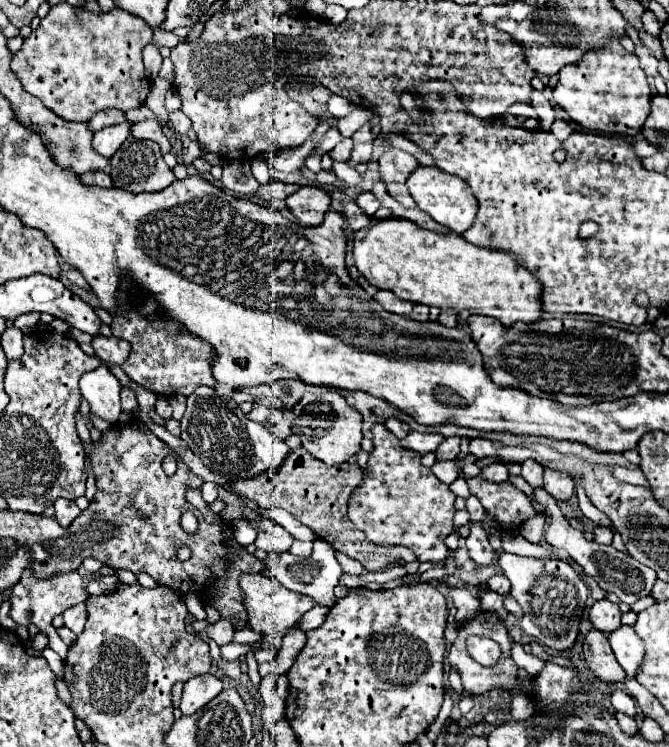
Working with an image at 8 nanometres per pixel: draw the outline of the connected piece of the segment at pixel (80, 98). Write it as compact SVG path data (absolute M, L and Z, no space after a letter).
M63 2L53 6L39 28L25 38L23 48L13 54L11 70L23 88L57 116L85 122L105 108L127 112L143 106L151 84L143 70L141 50L151 40L153 30L131 12L115 8L107 14L93 14Z

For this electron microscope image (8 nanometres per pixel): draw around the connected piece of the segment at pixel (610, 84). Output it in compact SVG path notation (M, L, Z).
M617 42L587 52L581 62L565 66L559 72L559 84L553 88L555 102L585 130L635 136L649 116L651 88L645 74L633 68L641 68L639 58Z

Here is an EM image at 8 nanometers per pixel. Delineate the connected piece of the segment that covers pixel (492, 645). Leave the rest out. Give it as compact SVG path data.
M472 635L468 637L466 643L469 656L473 656L473 660L477 660L479 664L493 666L499 660L501 649L493 640Z

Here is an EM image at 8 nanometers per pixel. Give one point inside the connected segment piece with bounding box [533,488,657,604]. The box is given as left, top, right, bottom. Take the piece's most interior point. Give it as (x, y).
(615, 571)

